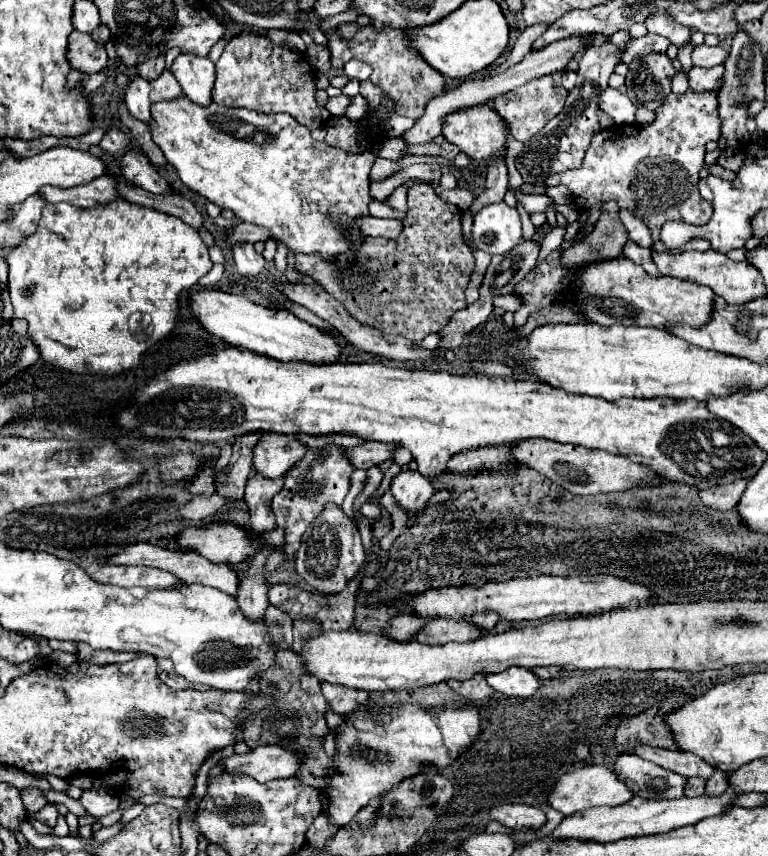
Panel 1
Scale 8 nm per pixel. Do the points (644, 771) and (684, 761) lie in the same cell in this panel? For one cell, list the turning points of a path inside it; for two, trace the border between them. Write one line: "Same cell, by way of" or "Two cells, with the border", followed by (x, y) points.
Two cells, with the border (631, 753), (648, 762), (658, 764), (658, 766), (666, 768), (666, 770), (673, 770), (687, 779)

